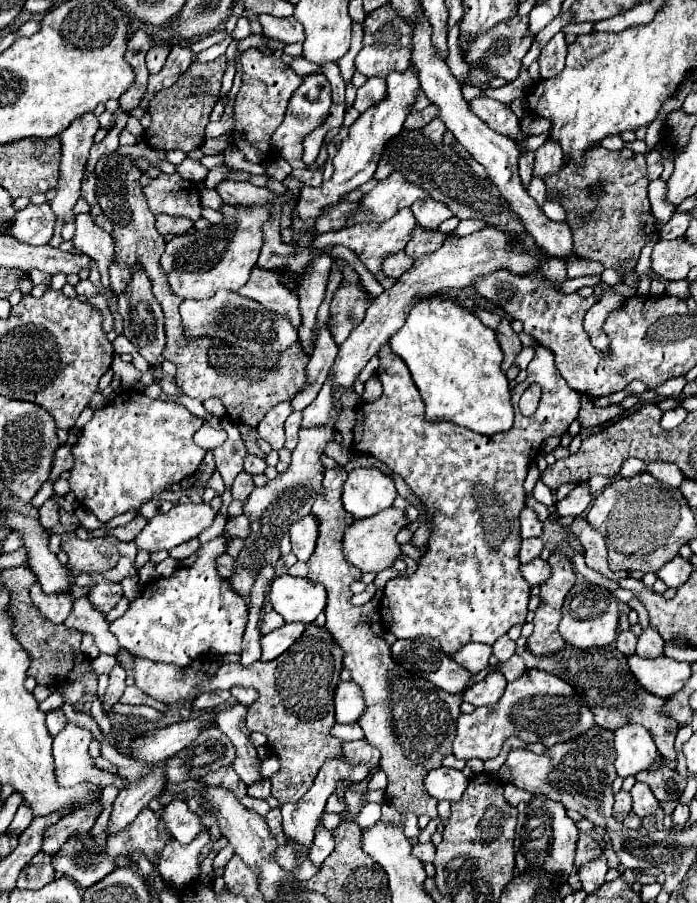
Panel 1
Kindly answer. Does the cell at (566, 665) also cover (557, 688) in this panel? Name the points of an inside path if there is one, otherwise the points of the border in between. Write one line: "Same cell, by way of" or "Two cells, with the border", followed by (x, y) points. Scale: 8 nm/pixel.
Two cells, with the border (527, 670), (545, 670), (570, 683), (571, 687), (574, 687), (575, 691), (578, 692), (579, 697), (591, 708), (596, 726)

